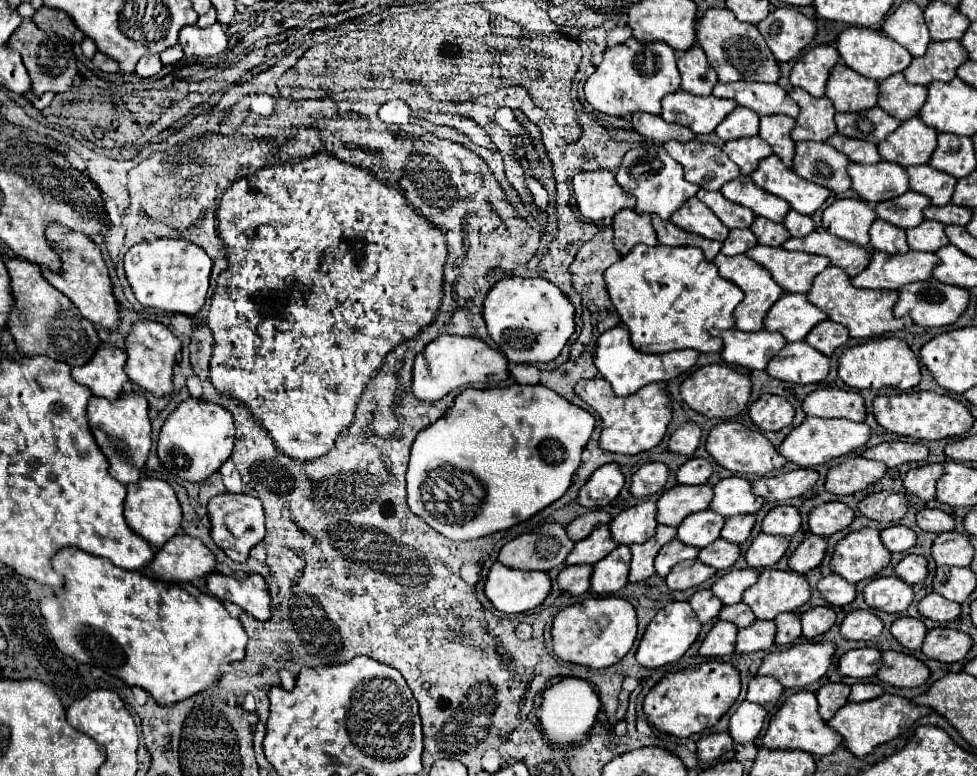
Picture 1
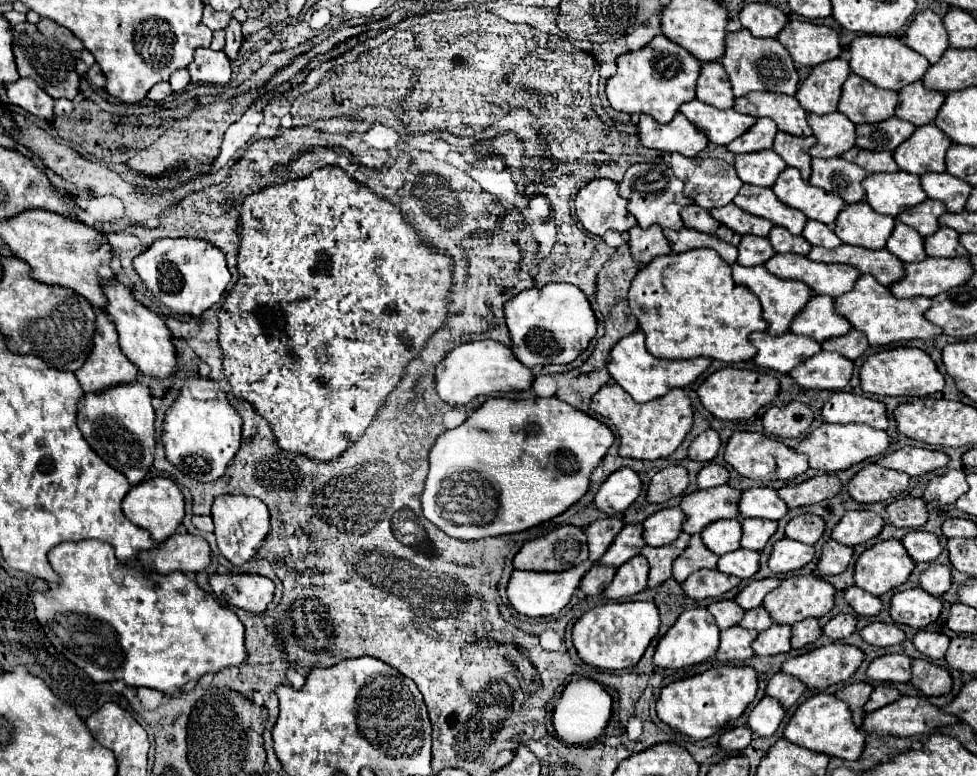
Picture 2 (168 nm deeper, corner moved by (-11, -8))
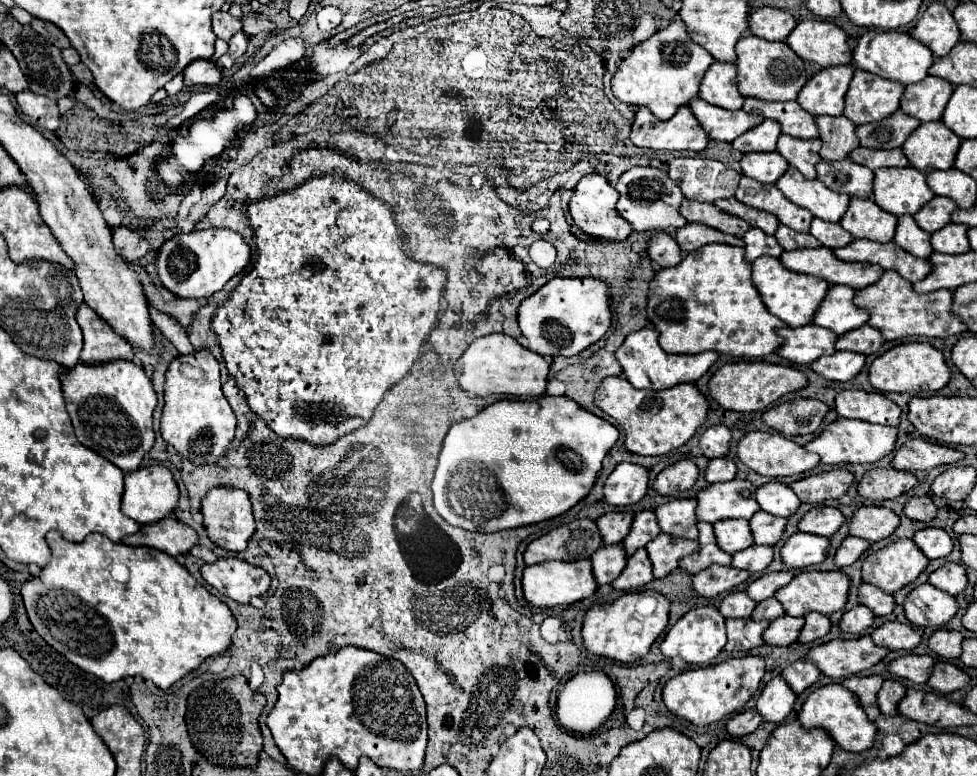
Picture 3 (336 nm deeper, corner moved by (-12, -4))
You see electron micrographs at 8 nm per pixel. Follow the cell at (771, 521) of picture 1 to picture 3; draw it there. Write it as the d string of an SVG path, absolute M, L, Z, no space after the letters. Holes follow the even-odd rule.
M817 506L813 510L809 510L797 524L799 532L807 532L807 534L815 534L815 536L833 536L839 526L845 522L843 514L837 508L829 508L829 506Z

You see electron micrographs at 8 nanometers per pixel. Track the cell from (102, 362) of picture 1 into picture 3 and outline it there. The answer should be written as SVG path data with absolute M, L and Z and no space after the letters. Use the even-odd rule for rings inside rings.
M79 306L79 326L83 330L85 346L81 352L83 364L107 364L115 360L133 360L135 352L113 328L91 308Z

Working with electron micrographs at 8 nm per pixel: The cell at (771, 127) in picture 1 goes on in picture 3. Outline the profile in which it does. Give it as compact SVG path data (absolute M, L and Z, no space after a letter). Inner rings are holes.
M781 134L777 140L777 152L809 180L815 178L815 164L821 160L819 148L821 148L819 138L799 140L799 138Z

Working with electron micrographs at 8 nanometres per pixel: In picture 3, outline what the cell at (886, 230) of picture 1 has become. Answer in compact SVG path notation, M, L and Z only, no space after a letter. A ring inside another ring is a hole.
M899 216L899 224L895 230L895 244L903 248L905 252L917 256L917 258L929 258L933 248L929 244L931 234L921 230L913 216Z

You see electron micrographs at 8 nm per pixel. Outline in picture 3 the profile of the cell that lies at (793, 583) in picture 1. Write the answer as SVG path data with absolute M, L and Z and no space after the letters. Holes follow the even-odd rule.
M805 570L797 574L787 586L779 588L775 598L783 604L785 614L789 616L805 616L813 610L827 616L845 606L849 582L851 580L839 570Z

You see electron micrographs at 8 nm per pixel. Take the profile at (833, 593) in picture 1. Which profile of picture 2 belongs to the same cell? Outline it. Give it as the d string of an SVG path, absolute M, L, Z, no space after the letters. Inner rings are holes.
M852 586L846 590L846 602L860 614L860 616L876 616L882 610L882 602L878 596Z

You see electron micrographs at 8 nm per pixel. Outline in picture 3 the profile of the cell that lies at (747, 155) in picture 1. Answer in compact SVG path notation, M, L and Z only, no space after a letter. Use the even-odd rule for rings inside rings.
M751 152L741 158L743 174L761 184L775 184L787 168L789 162L779 152Z

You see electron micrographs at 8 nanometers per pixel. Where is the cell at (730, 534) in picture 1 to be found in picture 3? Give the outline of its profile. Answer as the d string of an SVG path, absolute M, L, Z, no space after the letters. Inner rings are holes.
M757 512L753 514L753 518L749 520L751 526L751 534L755 538L755 544L765 544L765 546L775 546L777 540L781 538L783 530L785 530L787 520L767 514L767 512Z

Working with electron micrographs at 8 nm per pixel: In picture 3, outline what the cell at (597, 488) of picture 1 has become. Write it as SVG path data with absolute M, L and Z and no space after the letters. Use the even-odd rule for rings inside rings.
M621 462L605 480L605 486L603 486L605 500L611 506L635 504L645 496L647 482L649 482L647 468L631 462Z

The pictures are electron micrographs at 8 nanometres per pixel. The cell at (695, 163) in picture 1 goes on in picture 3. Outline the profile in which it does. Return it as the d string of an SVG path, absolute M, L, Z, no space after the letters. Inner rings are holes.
M673 158L667 174L679 182L685 198L699 202L731 198L741 180L741 172L711 158Z

